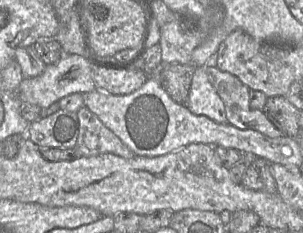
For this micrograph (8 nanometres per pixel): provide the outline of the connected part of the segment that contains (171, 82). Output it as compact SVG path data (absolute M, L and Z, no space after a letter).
M163 64L150 75L155 75L170 97L179 104L185 104L196 66L193 64Z

